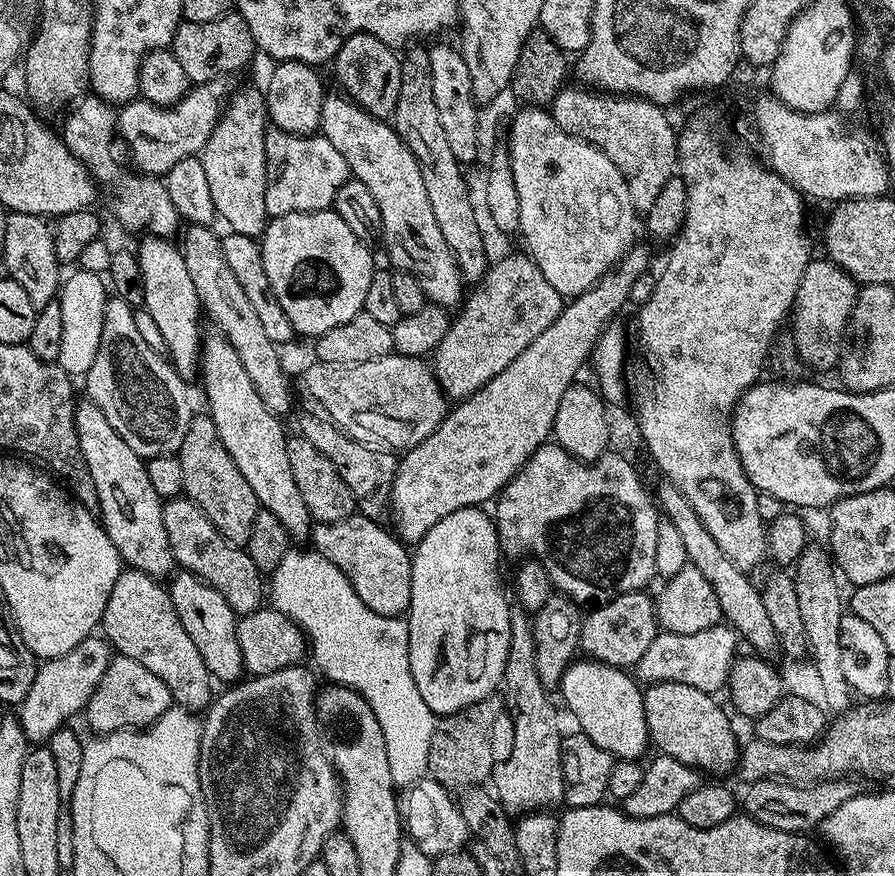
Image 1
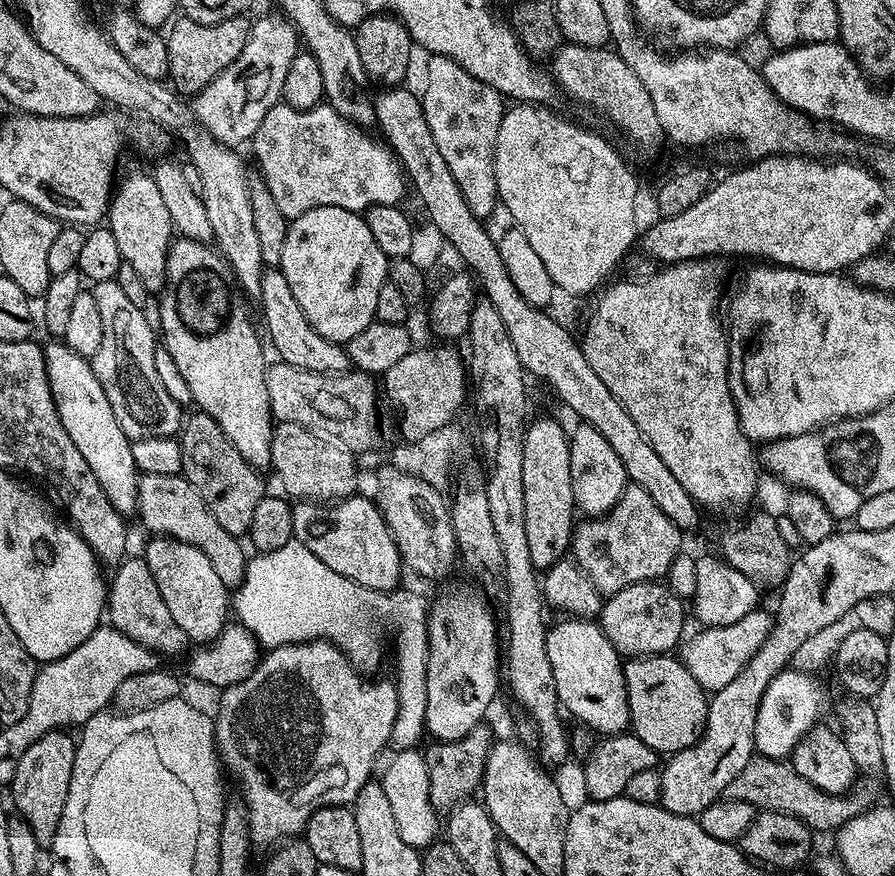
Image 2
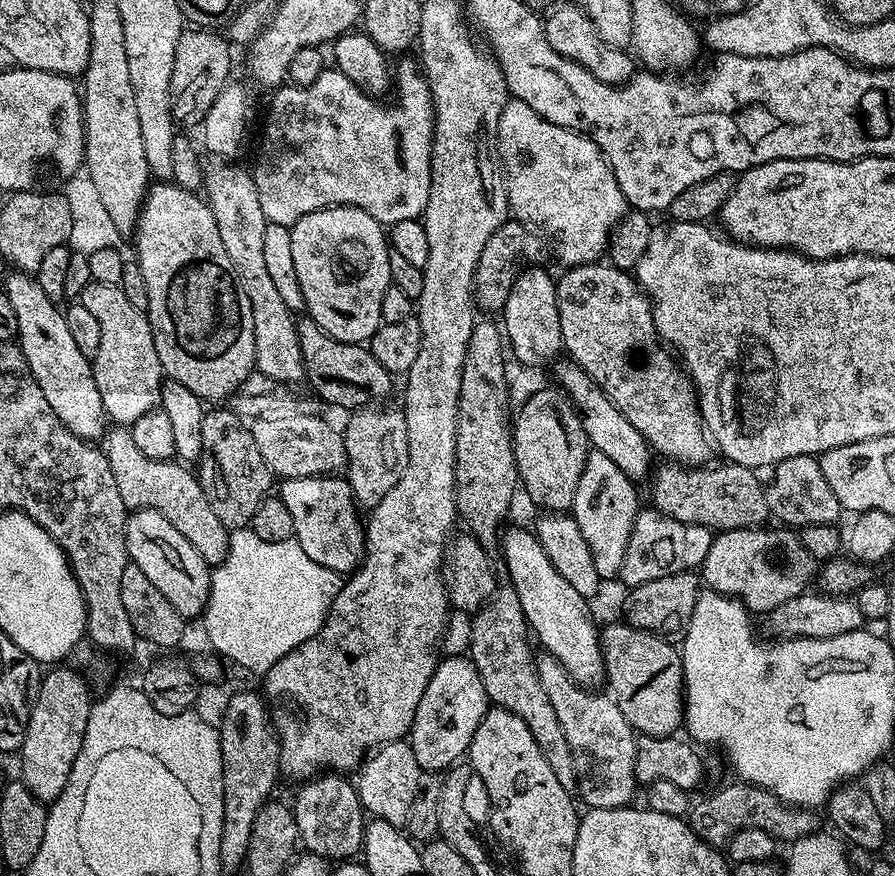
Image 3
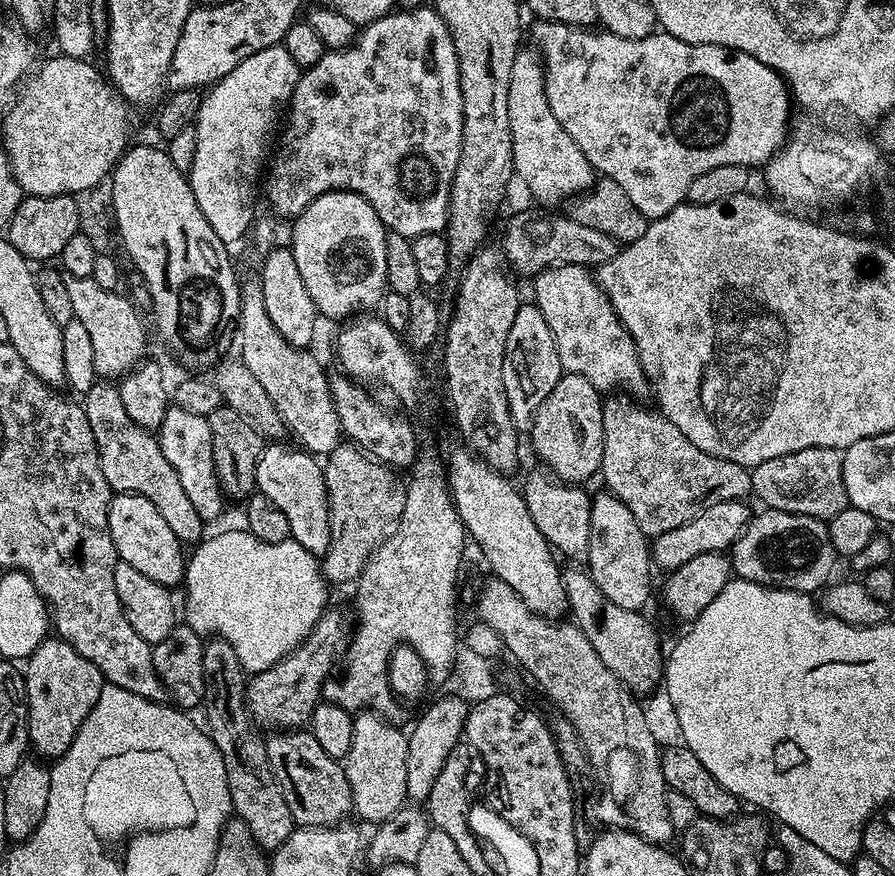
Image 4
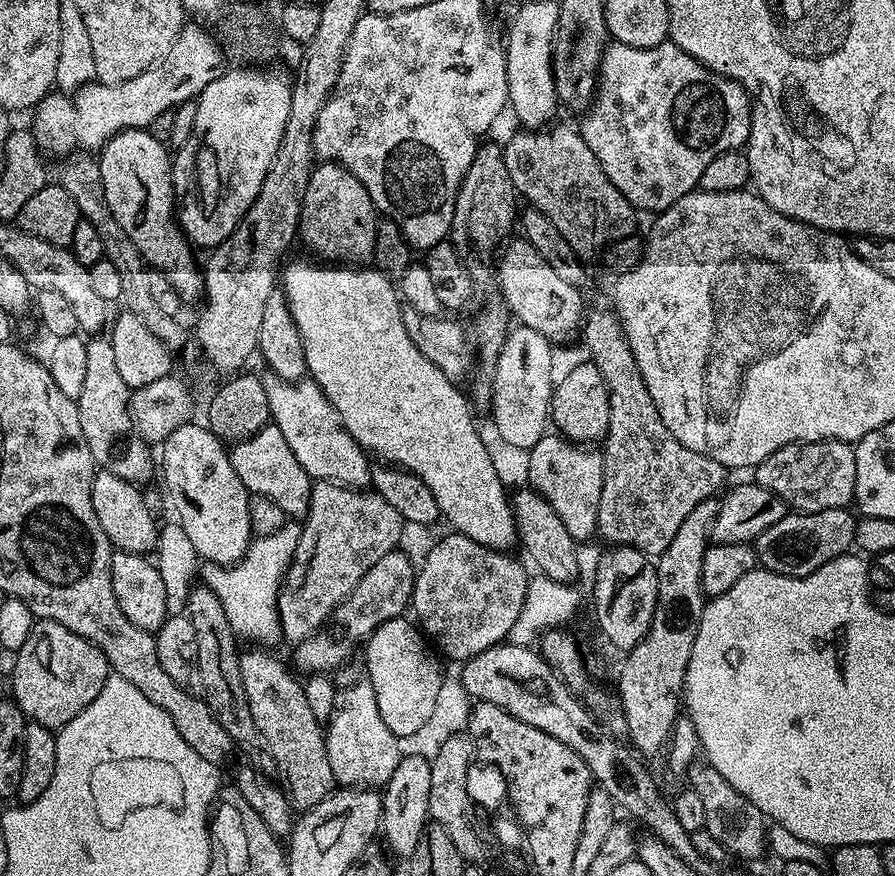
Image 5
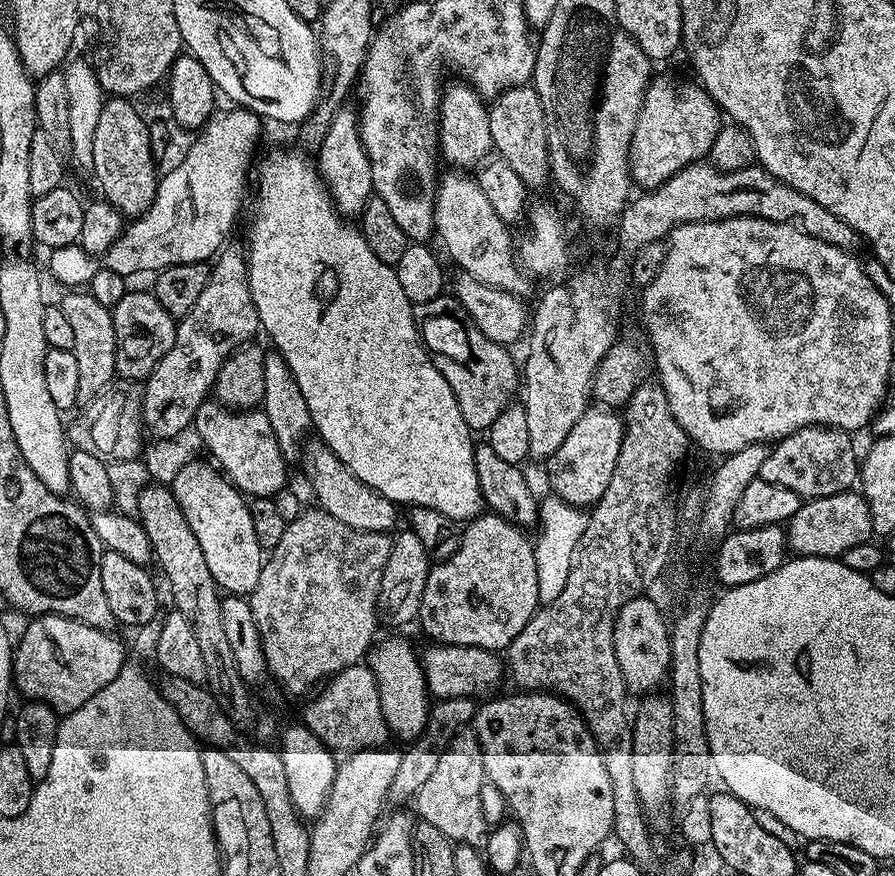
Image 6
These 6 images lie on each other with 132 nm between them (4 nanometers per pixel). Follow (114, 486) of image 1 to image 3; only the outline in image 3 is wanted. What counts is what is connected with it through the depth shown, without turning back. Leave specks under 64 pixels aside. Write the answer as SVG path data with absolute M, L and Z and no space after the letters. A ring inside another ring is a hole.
M15 270L9 273L2 284L2 290L8 295L10 310L14 310L14 314L18 316L18 343L26 358L26 366L30 366L30 374L34 374L34 382L38 382L46 402L50 402L50 410L58 414L66 430L70 430L83 440L99 441L106 431L106 417L102 406L102 394L98 394L98 386L92 377L90 357L82 354L82 350L78 350L74 337L70 335L70 326L66 326L64 312L56 309L59 308L57 301L46 298L46 294L42 294L42 286L38 286L35 275Z

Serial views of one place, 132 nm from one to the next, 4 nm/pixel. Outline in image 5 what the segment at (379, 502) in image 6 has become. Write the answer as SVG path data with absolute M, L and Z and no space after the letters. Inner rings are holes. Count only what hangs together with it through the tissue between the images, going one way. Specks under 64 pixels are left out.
M268 374L263 381L271 423L282 430L286 446L290 446L294 458L298 458L298 466L302 466L313 481L329 480L348 488L367 489L372 482L373 465L368 464L364 449L352 441L346 426L342 426L338 410L334 410L324 391L311 378L282 380Z

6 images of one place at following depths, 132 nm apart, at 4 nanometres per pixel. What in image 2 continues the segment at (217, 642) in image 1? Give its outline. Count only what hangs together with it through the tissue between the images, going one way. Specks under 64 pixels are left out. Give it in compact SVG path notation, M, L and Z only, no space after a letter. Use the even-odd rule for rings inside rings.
M153 535L152 540L142 549L145 562L150 566L150 574L154 574L154 582L158 586L158 594L162 594L162 602L166 602L170 609L174 622L182 626L182 630L188 635L189 641L193 645L203 646L218 638L222 630L230 622L230 589L218 578L214 566L210 566L210 561L206 559L206 554L186 542L178 542L169 536Z

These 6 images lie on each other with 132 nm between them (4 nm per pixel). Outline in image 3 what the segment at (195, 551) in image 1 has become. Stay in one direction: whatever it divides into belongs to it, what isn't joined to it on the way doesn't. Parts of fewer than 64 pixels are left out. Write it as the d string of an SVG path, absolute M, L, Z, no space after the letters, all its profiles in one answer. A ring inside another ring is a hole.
M112 426L105 431L102 437L102 451L110 462L110 470L114 470L114 482L118 482L118 494L122 494L125 508L153 508L202 554L202 558L215 566L226 558L230 530L218 522L218 514L210 506L210 498L200 485L199 475L192 472L191 467L171 460L155 460L146 458L138 446L134 446L131 431L124 426ZM184 467L184 468L183 468Z

